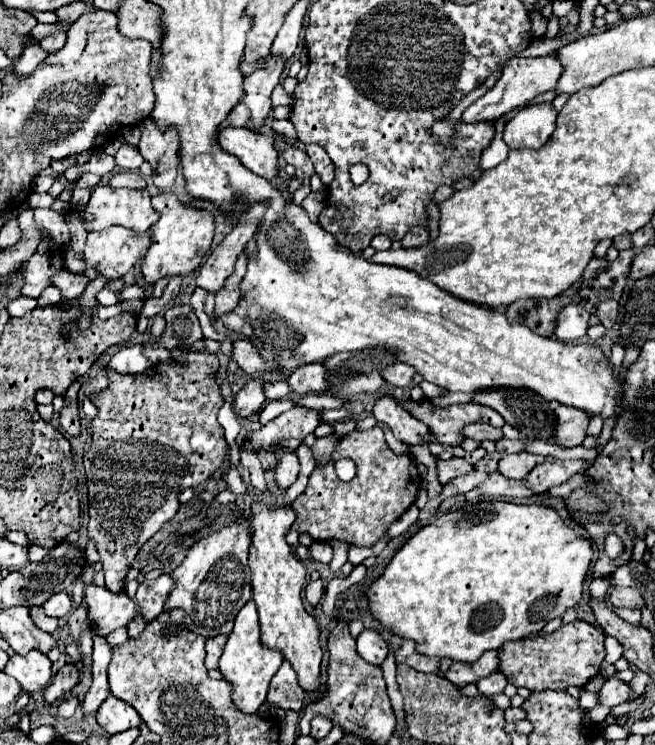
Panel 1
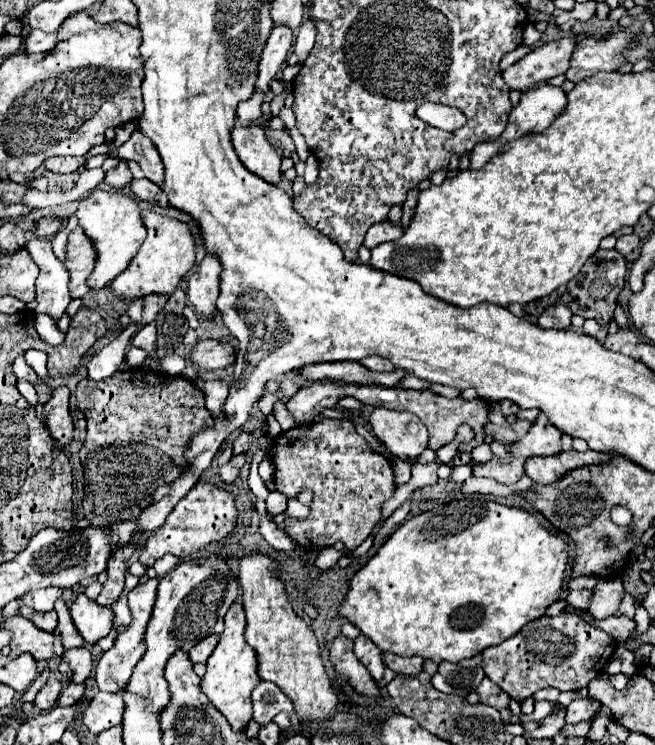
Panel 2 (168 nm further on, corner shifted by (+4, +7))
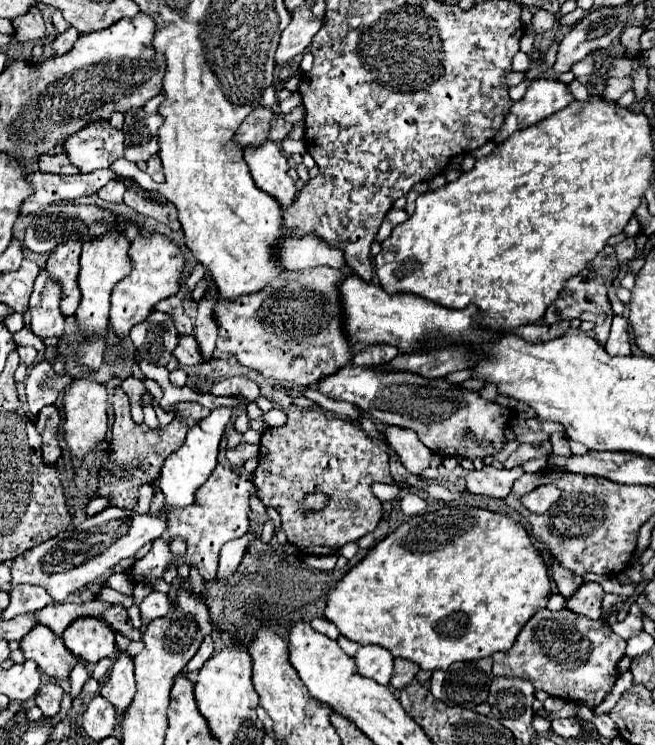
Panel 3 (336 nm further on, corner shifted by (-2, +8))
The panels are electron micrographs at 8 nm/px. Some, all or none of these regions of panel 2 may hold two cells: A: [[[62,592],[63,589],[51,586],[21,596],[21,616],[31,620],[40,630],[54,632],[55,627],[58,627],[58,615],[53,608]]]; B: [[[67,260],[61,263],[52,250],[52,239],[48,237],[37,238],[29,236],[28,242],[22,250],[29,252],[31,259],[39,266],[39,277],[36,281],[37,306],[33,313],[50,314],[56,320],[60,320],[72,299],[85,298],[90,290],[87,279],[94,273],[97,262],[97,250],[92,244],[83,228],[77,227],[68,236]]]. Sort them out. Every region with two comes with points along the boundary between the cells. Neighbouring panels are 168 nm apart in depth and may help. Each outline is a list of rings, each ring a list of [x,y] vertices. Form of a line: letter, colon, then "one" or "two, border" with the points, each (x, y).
A: two, border (21, 604), (26, 604), (32, 609), (39, 611), (52, 610)
B: two, border (64, 264), (69, 273), (69, 293), (72, 298)

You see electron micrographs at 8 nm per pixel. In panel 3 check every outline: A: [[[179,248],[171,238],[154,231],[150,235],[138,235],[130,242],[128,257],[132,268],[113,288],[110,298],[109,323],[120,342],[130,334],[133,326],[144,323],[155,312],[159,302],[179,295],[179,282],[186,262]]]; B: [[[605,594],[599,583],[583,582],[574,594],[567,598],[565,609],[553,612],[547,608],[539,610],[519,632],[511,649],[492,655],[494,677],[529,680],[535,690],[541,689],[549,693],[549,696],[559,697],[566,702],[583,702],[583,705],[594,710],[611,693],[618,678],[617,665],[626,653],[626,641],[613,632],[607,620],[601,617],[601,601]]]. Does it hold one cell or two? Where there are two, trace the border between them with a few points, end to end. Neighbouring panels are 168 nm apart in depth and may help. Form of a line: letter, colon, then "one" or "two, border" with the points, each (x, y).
A: one
B: two, border (565, 608), (589, 618), (601, 618)

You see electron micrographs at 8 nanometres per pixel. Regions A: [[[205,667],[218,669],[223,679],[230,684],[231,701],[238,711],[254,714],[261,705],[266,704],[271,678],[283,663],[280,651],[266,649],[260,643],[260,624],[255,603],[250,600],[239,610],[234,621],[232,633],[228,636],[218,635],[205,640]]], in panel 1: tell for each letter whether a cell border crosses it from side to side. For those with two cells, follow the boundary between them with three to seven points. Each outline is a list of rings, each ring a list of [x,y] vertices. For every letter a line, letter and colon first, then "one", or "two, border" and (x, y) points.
A: two, border (228, 636), (218, 659), (218, 668)

